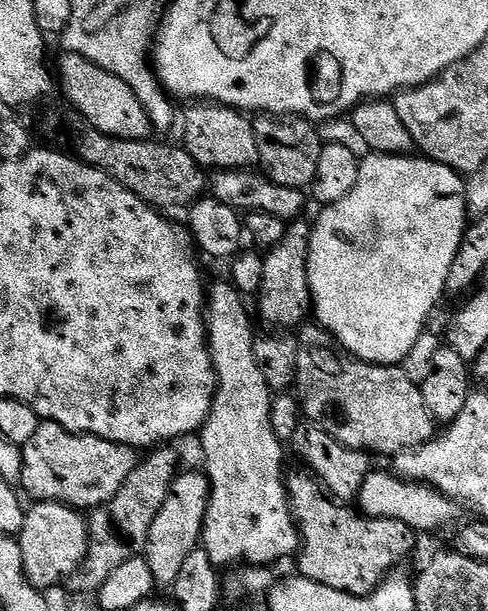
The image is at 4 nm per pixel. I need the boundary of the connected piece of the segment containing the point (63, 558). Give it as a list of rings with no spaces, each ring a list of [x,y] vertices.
[[[35,501],[26,508],[18,533],[21,561],[25,561],[25,577],[40,589],[66,584],[81,565],[87,552],[87,519],[82,510],[66,507],[64,503]]]

